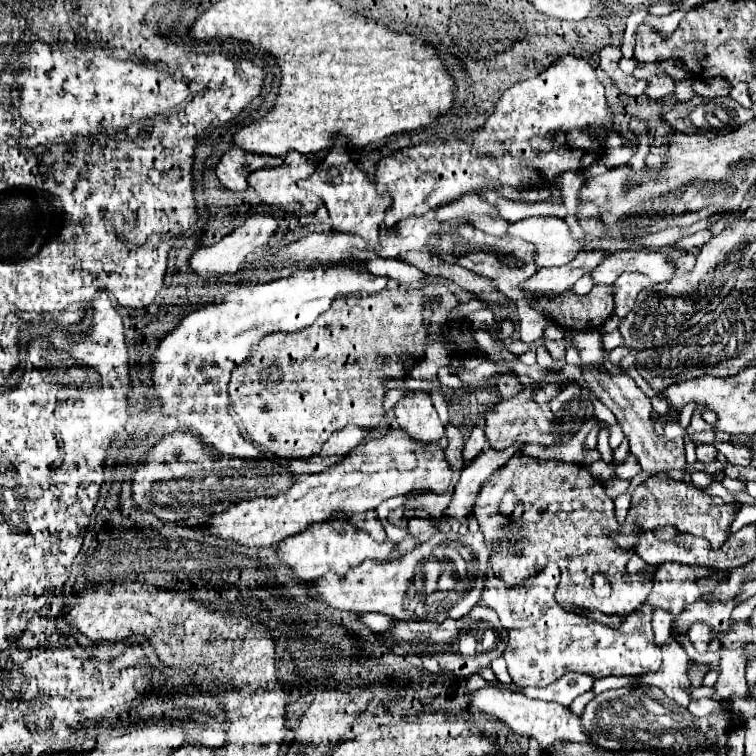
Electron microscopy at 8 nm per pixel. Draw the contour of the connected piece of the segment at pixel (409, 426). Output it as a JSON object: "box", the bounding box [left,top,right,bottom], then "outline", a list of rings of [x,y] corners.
{"box":[395,391,445,443],"outline":[[[423,391],[405,395],[395,407],[395,419],[403,431],[407,431],[417,443],[437,443],[445,435],[445,427],[431,403],[431,397]]]}

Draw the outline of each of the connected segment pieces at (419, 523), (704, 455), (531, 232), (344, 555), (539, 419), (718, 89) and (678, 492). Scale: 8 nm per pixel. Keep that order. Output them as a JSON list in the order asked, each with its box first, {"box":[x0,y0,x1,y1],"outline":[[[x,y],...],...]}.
[{"box":[409,519,437,543],"outline":[[[411,519],[409,521],[409,533],[417,537],[417,543],[425,543],[433,533],[437,531],[437,525],[425,519]]]},{"box":[695,443,717,463],"outline":[[[695,443],[695,453],[701,463],[711,463],[717,459],[717,449],[713,443]]]},{"box":[509,217,583,267],"outline":[[[529,217],[509,227],[511,237],[525,239],[537,247],[537,267],[565,265],[583,251],[583,243],[571,237],[565,219],[559,217]]]},{"box":[279,519,395,581],"outline":[[[331,519],[331,523],[315,523],[315,527],[309,527],[307,531],[301,531],[299,535],[293,535],[291,539],[281,541],[279,547],[279,563],[291,567],[295,577],[303,581],[319,579],[327,571],[335,571],[337,575],[347,573],[351,567],[363,563],[365,559],[383,559],[389,553],[395,551],[395,543],[391,539],[375,541],[369,533],[357,529],[347,519]]]},{"box":[485,379,553,449],"outline":[[[521,379],[523,383],[523,389],[507,399],[507,401],[501,401],[497,403],[497,407],[485,415],[487,419],[487,425],[485,425],[485,433],[487,433],[487,439],[489,443],[495,447],[495,449],[503,449],[503,447],[509,447],[513,443],[551,443],[553,441],[553,415],[549,415],[547,409],[541,409],[539,405],[535,405],[531,401],[531,393],[535,391],[533,389],[533,381],[527,381],[527,379]]]},{"box":[693,79,731,97],"outline":[[[711,79],[709,83],[705,81],[693,81],[693,91],[701,97],[719,97],[719,95],[729,95],[731,91],[731,83],[727,83],[725,79]]]},{"box":[611,475,735,549],"outline":[[[653,475],[645,483],[639,485],[637,493],[633,495],[629,513],[623,523],[619,523],[619,531],[611,531],[615,535],[615,541],[621,543],[621,547],[635,549],[639,535],[649,529],[671,525],[677,531],[685,531],[697,537],[705,537],[711,543],[711,549],[719,549],[727,541],[729,525],[735,517],[735,509],[731,505],[725,505],[719,497],[711,497],[705,493],[703,487],[687,487],[679,481],[673,481],[665,475]]]}]

